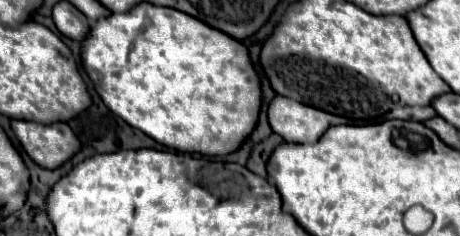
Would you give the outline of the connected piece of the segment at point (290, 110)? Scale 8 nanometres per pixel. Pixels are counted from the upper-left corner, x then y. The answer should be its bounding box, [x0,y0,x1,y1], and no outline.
[268,97,344,143]

